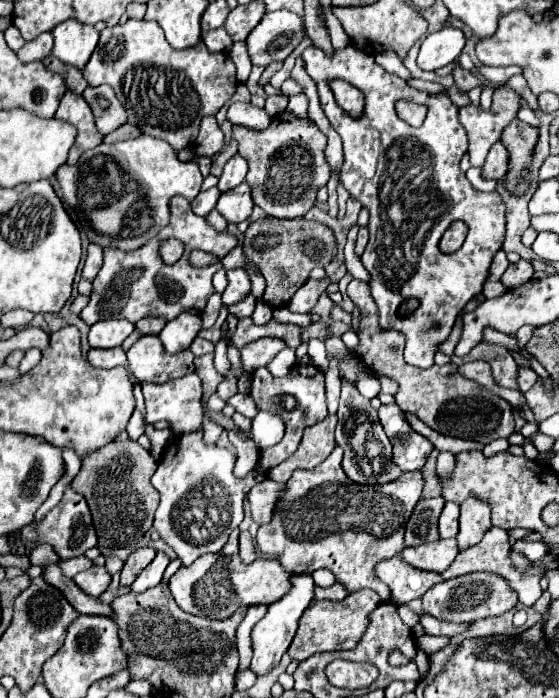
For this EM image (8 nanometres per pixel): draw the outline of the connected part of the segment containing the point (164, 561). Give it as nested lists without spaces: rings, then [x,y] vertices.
[[[158,552],[158,554],[156,554],[156,558],[148,564],[148,568],[144,568],[144,572],[140,572],[140,576],[134,580],[134,584],[130,586],[130,592],[140,594],[140,592],[146,592],[148,588],[152,588],[152,586],[160,584],[162,574],[164,574],[164,570],[166,570],[168,562],[170,562],[170,560],[168,560],[168,556],[166,556],[164,552]]]

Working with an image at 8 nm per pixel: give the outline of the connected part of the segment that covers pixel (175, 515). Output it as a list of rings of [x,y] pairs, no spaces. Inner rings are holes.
[[[202,432],[186,434],[176,438],[162,460],[158,462],[158,470],[152,476],[152,486],[160,492],[160,506],[154,516],[154,530],[160,538],[174,548],[182,566],[190,566],[196,558],[208,552],[218,552],[230,532],[244,518],[244,494],[250,484],[258,484],[266,478],[265,474],[252,470],[246,478],[236,478],[232,474],[234,456],[218,446],[206,446],[202,442]],[[216,508],[216,522],[204,522],[208,516],[206,510]]]

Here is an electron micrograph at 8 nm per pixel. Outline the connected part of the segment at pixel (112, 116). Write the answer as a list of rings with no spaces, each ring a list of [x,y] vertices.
[[[88,86],[82,94],[82,98],[88,102],[94,120],[96,120],[96,128],[102,134],[108,134],[112,130],[116,130],[118,126],[126,124],[126,110],[124,106],[118,102],[118,98],[114,96],[110,86]]]

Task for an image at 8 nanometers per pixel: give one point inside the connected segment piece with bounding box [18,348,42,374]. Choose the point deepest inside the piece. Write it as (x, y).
(32, 357)

